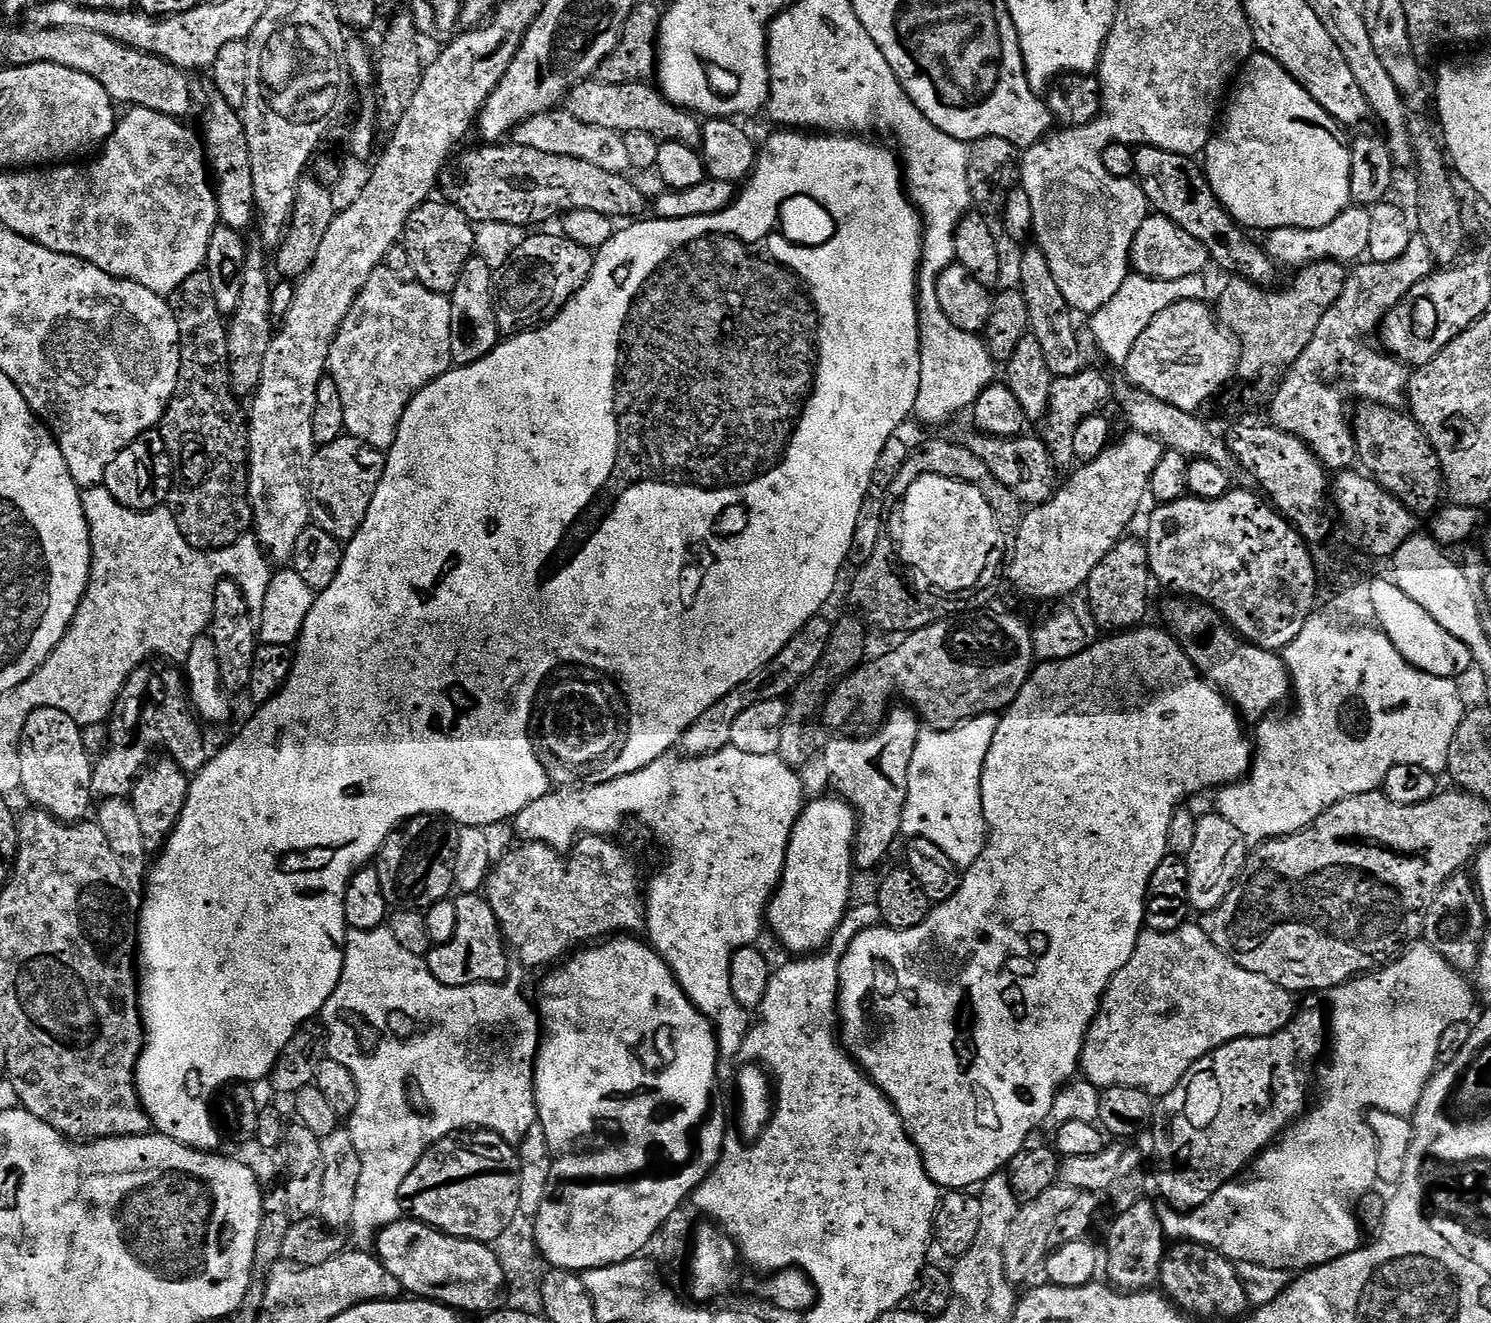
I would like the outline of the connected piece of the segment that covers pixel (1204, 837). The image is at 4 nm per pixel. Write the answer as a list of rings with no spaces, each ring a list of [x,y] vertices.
[[[1209,811],[1209,816],[1200,816],[1196,821],[1194,830],[1194,846],[1190,846],[1186,857],[1188,862],[1188,902],[1197,913],[1203,914],[1214,910],[1226,898],[1228,891],[1235,886],[1240,872],[1244,869],[1245,862],[1250,855],[1249,841],[1244,839],[1244,835],[1226,818],[1222,818],[1219,812]]]

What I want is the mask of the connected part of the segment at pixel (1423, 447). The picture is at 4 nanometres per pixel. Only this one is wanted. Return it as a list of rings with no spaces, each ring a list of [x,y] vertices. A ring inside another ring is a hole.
[[[1364,402],[1354,412],[1352,431],[1356,433],[1359,463],[1391,496],[1401,500],[1413,514],[1432,514],[1441,507],[1446,496],[1446,481],[1440,459],[1428,436],[1407,411],[1386,404]]]

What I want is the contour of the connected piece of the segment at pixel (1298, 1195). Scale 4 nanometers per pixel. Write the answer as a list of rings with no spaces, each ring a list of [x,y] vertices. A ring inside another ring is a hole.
[[[1417,942],[1403,956],[1392,961],[1389,965],[1363,976],[1357,976],[1355,980],[1350,980],[1347,984],[1341,984],[1339,988],[1331,989],[1330,1052],[1332,1048],[1332,1054],[1329,1064],[1320,1072],[1320,1080],[1324,1083],[1324,1093],[1321,1094],[1316,1108],[1315,1104],[1309,1107],[1304,1115],[1295,1121],[1281,1135],[1279,1140],[1275,1141],[1274,1146],[1260,1153],[1254,1164],[1256,1177],[1253,1180],[1244,1181],[1244,1178],[1240,1178],[1233,1183],[1222,1186],[1222,1190],[1218,1190],[1218,1194],[1214,1194],[1214,1198],[1210,1198],[1210,1202],[1206,1202],[1201,1208],[1181,1210],[1172,1207],[1167,1202],[1161,1203],[1157,1207],[1157,1212],[1158,1217],[1162,1220],[1162,1229],[1165,1230],[1167,1239],[1172,1242],[1204,1244],[1208,1248],[1213,1248],[1223,1253],[1230,1261],[1257,1264],[1258,1266],[1274,1266],[1278,1270],[1286,1270],[1289,1273],[1295,1268],[1298,1268],[1297,1270],[1317,1268],[1322,1264],[1330,1263],[1332,1260],[1342,1258],[1343,1255],[1348,1255],[1352,1251],[1359,1249],[1362,1244],[1362,1241],[1360,1242],[1362,1225],[1358,1219],[1358,1205],[1369,1192],[1377,1187],[1378,1158],[1380,1157],[1377,1139],[1374,1138],[1374,1132],[1367,1124],[1367,1113],[1372,1109],[1400,1115],[1413,1115],[1422,1098],[1425,1086],[1438,1068],[1438,1063],[1436,1062],[1442,1038],[1450,1028],[1466,1021],[1474,1010],[1474,994],[1465,980],[1467,980],[1465,975],[1457,971],[1452,964],[1446,962],[1437,951],[1433,950],[1430,944]]]

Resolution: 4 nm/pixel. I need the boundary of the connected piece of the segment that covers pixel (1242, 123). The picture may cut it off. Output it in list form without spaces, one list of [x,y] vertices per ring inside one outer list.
[[[1257,51],[1244,63],[1231,85],[1222,119],[1202,153],[1202,167],[1210,186],[1237,224],[1248,230],[1321,228],[1350,207],[1352,149],[1328,129],[1333,124],[1332,116],[1277,60]]]

